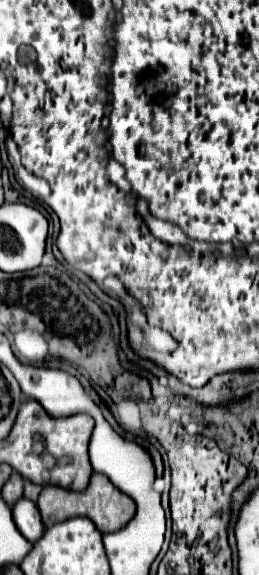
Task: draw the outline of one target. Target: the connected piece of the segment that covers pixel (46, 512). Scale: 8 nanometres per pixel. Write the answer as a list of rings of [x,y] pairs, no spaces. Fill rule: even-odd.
[[[97,472],[91,476],[91,482],[83,492],[65,490],[65,488],[59,488],[59,486],[45,486],[39,494],[37,506],[39,506],[39,512],[41,512],[43,524],[47,528],[57,524],[57,522],[63,522],[67,518],[73,518],[73,516],[87,516],[95,522],[97,530],[103,532],[103,534],[123,528],[135,516],[135,502],[127,494],[117,490],[107,476],[97,474]]]

